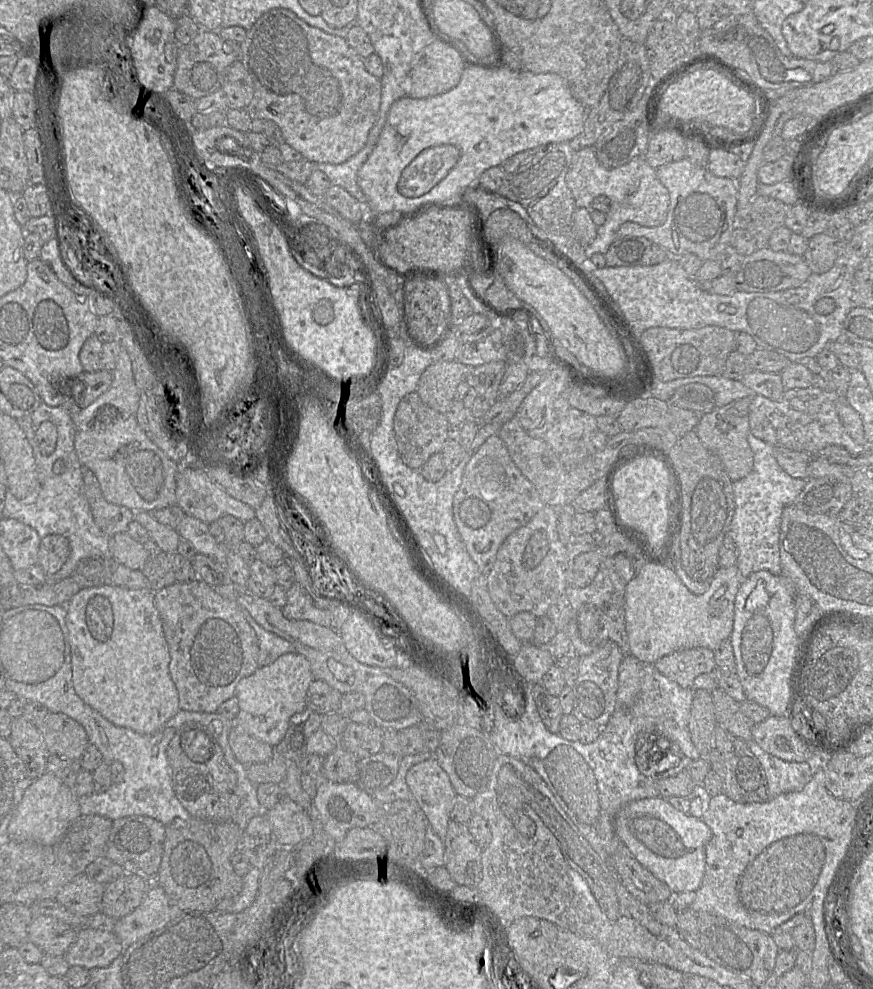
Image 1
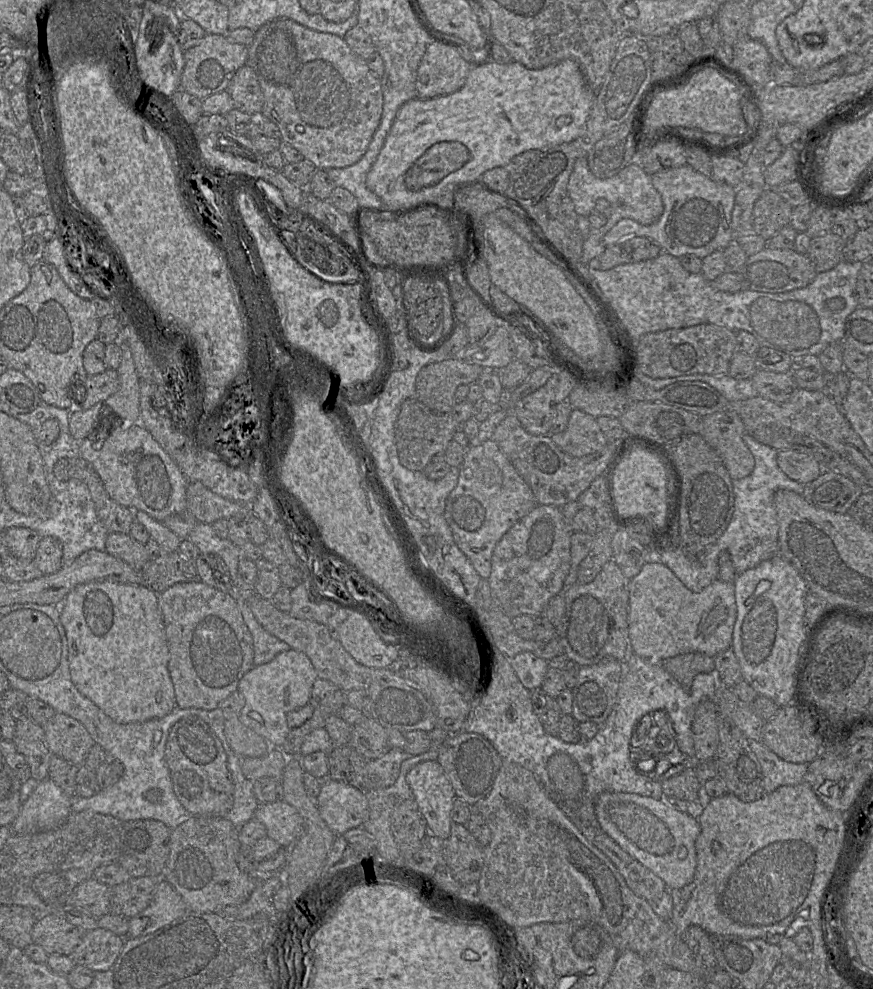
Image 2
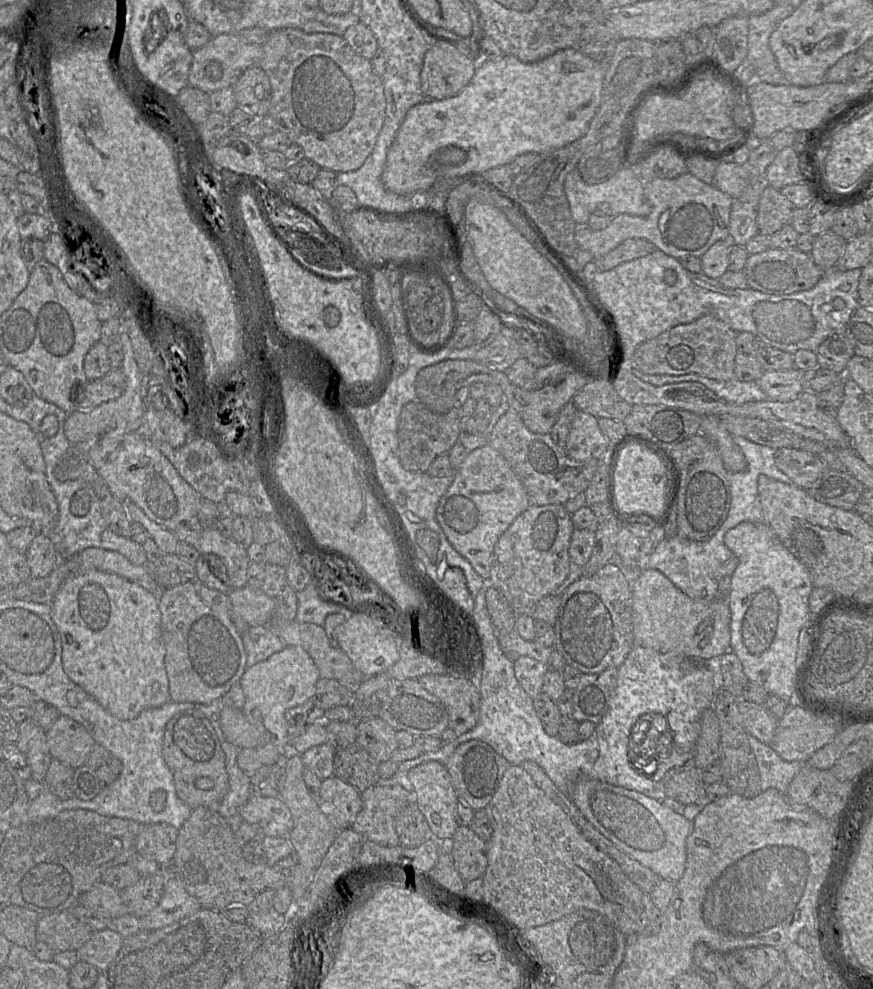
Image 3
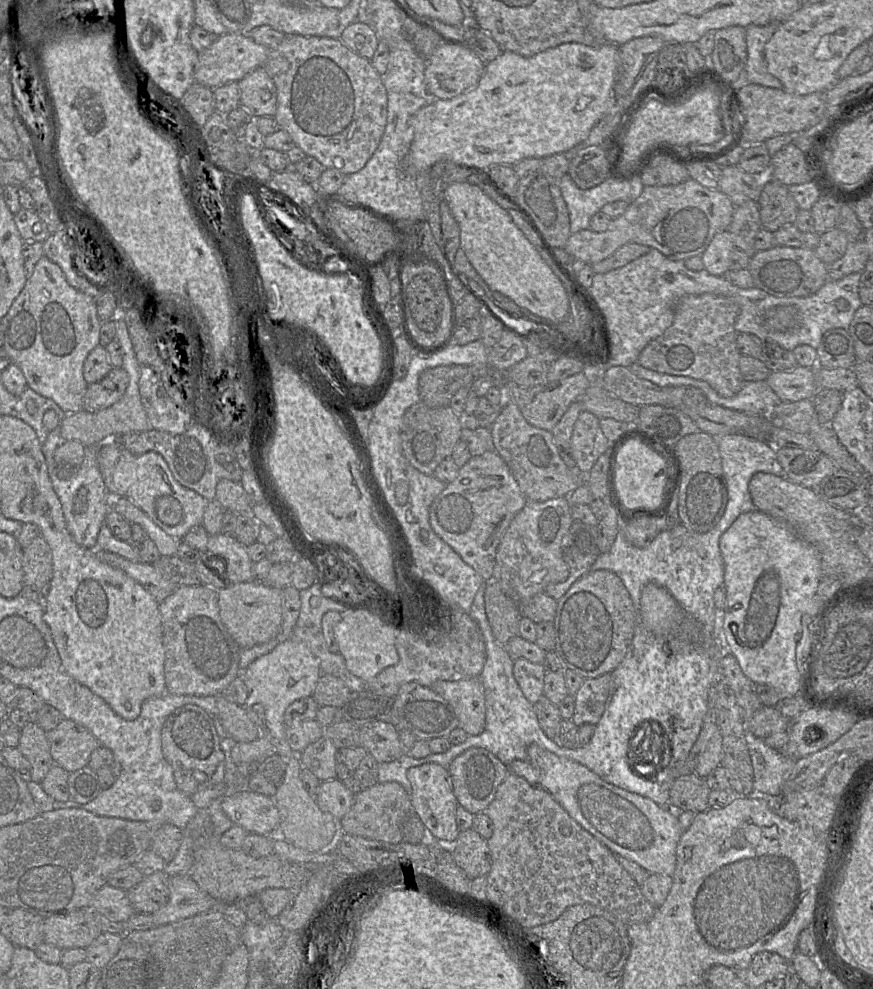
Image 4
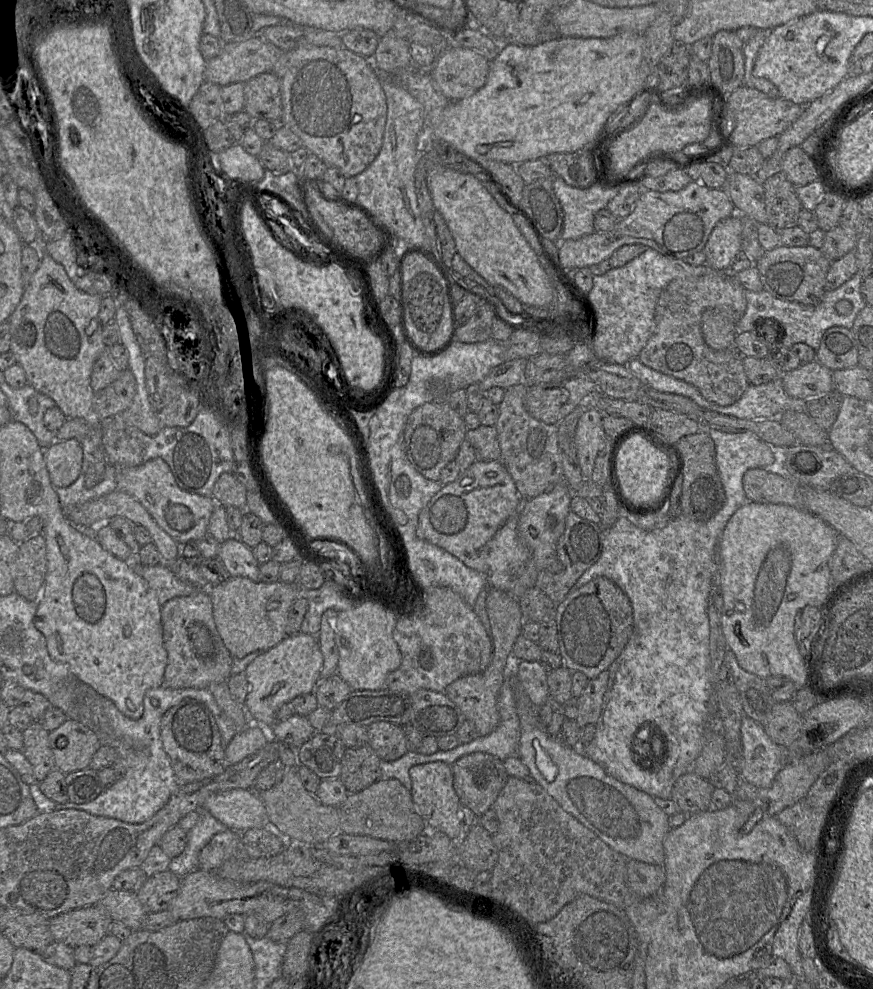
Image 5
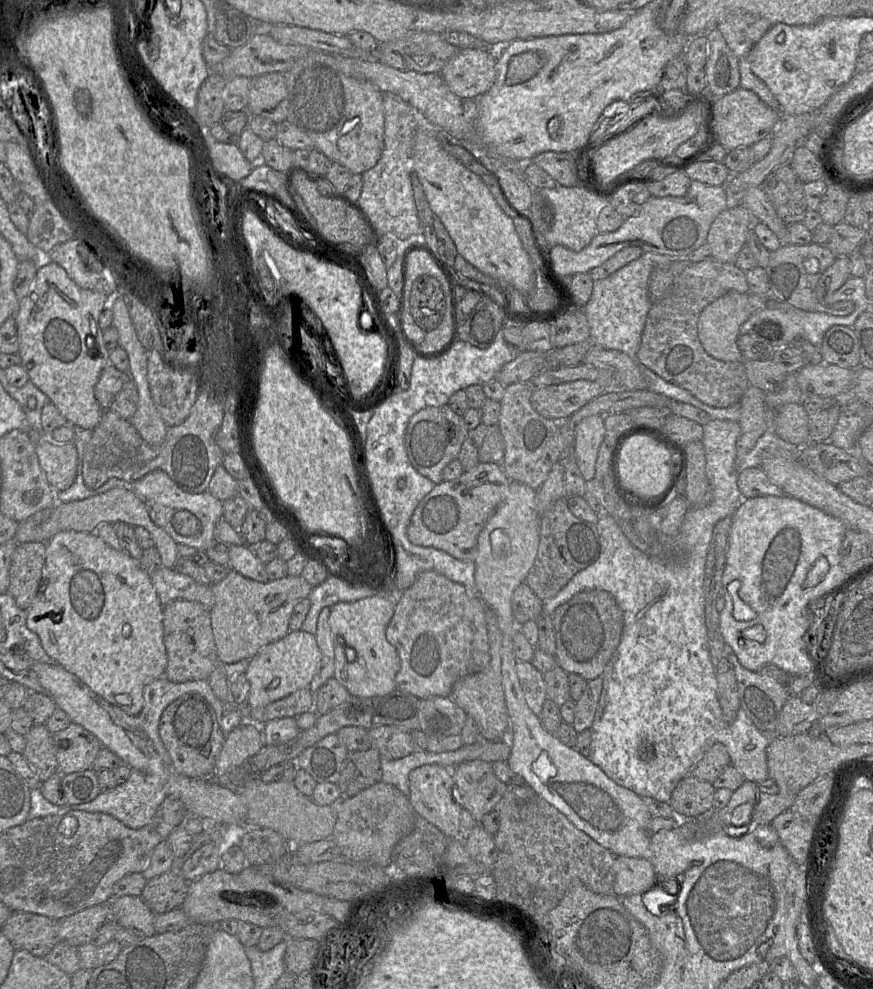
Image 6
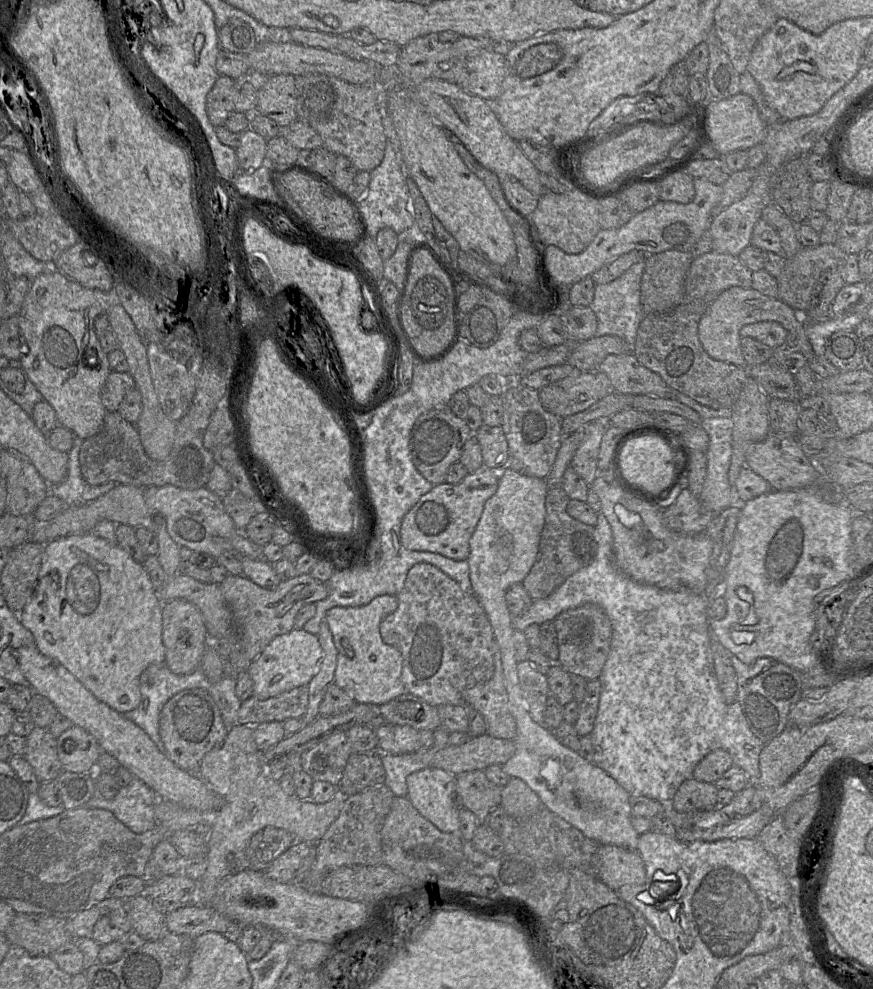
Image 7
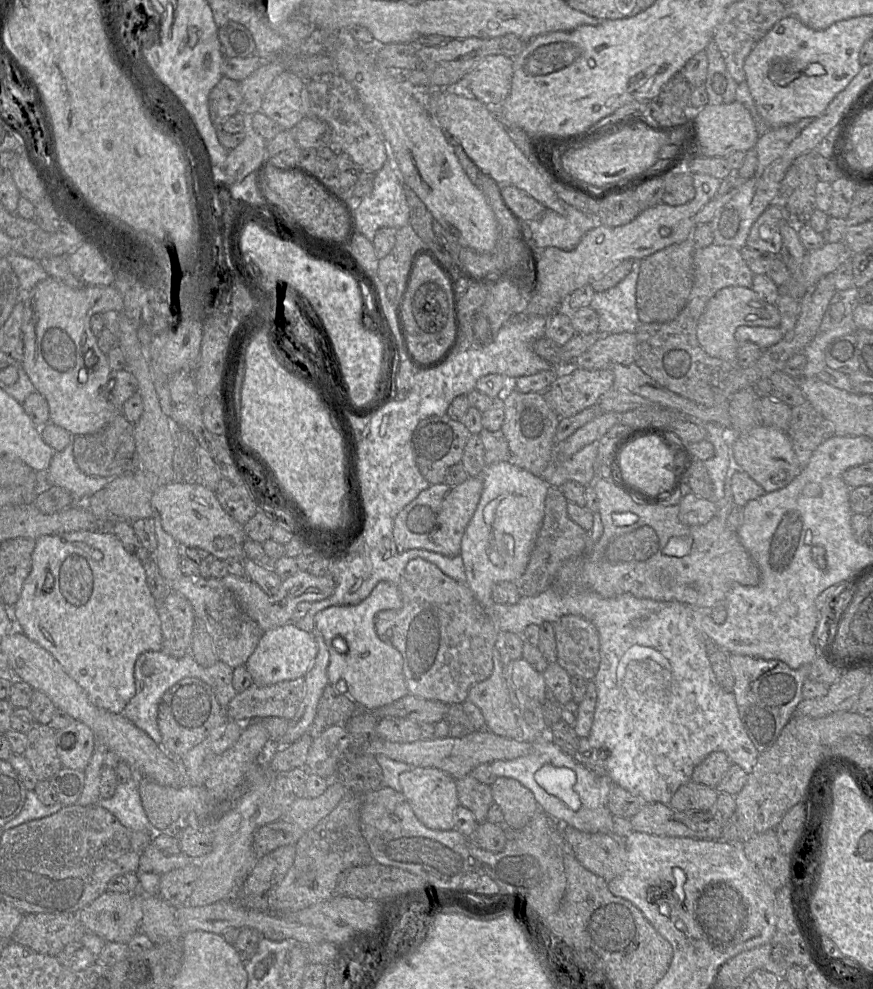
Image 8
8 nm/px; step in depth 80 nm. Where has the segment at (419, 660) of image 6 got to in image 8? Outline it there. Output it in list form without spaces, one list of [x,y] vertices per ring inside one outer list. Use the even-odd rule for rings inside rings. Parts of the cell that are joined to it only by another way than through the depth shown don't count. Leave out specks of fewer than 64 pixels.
[[[414,558],[407,563],[398,587],[402,607],[378,612],[375,630],[382,641],[401,653],[409,693],[449,705],[463,704],[468,699],[470,687],[486,680],[493,672],[493,649],[499,637],[497,627],[466,584],[458,583],[425,559]]]

